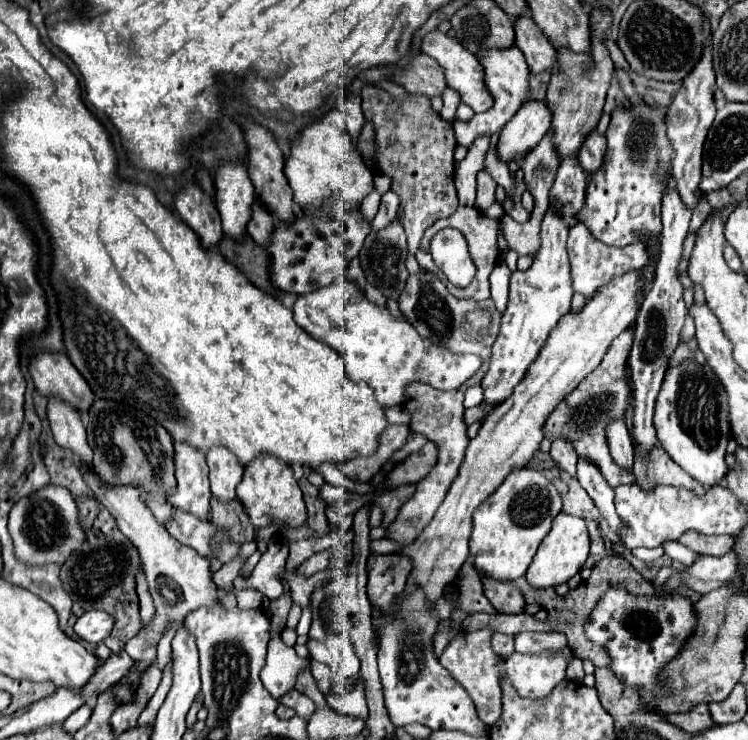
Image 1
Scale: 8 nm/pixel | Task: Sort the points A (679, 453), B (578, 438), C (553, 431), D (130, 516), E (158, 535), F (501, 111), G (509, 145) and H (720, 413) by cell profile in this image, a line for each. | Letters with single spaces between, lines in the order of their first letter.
A H
B C
D E
F
G

